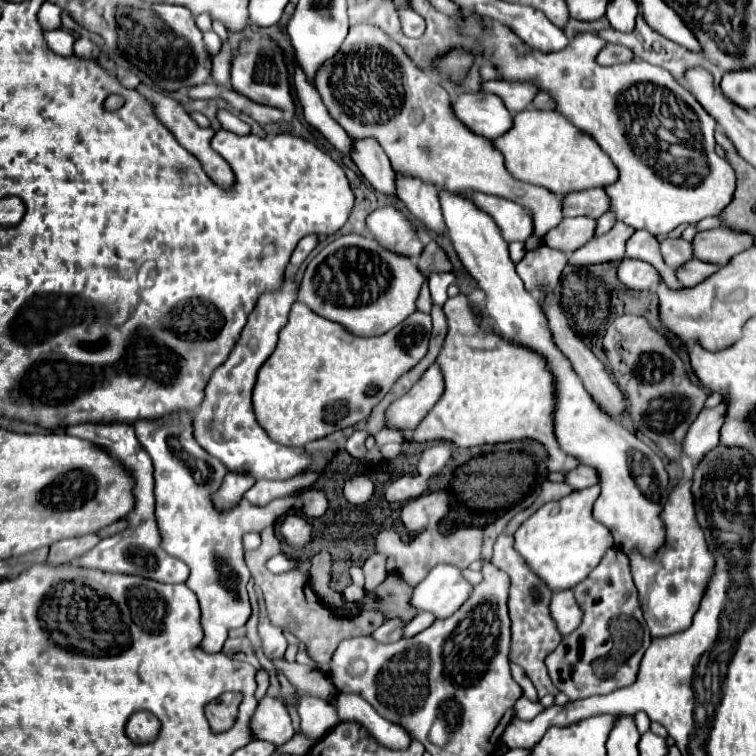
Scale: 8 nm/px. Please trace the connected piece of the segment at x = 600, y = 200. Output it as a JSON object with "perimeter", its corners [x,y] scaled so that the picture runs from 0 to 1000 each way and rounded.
{"perimeter":[[[800,249],[757,254],[745,261],[746,287],[778,286],[791,290],[800,280],[806,280],[806,259],[800,257]]]}

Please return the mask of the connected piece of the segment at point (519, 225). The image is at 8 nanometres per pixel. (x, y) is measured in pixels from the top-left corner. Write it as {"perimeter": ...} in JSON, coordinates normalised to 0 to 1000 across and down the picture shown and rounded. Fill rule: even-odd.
{"perimeter":[[[636,254],[626,257],[623,265],[657,294],[671,320],[679,320],[679,317],[694,320],[705,310],[705,286],[700,275],[684,267],[676,267],[671,262],[636,257]]]}

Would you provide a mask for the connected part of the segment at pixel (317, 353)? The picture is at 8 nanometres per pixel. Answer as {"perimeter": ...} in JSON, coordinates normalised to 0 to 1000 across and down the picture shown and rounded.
{"perimeter":[[[390,399],[388,407],[385,407],[385,415],[382,415],[382,426],[380,431],[372,437],[369,442],[369,455],[364,460],[364,466],[353,474],[353,479],[345,484],[343,489],[343,500],[340,500],[340,508],[337,508],[337,516],[335,516],[335,542],[337,542],[337,550],[343,556],[343,561],[351,566],[351,571],[356,574],[358,582],[369,585],[369,587],[377,587],[377,590],[403,590],[406,585],[411,582],[419,582],[419,579],[427,579],[438,571],[446,571],[451,566],[459,566],[459,563],[470,563],[472,558],[483,556],[491,542],[507,529],[507,524],[520,513],[520,508],[536,495],[541,492],[562,468],[565,468],[565,460],[567,460],[567,447],[570,447],[570,418],[567,415],[560,415],[560,413],[549,413],[544,415],[536,426],[530,426],[528,431],[522,431],[520,437],[515,437],[512,442],[504,442],[504,444],[491,444],[491,447],[480,447],[480,444],[470,444],[464,442],[456,431],[446,429],[446,426],[438,426],[422,415],[417,415],[414,410],[409,410],[409,405],[398,402],[398,399]]]}

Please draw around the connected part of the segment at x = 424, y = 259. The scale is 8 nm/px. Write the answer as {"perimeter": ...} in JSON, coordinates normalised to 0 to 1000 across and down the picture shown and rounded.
{"perimeter":[[[570,317],[570,320],[562,325],[562,331],[560,331],[557,339],[554,339],[552,352],[554,352],[554,357],[557,357],[562,365],[567,365],[570,360],[578,360],[578,357],[581,357],[581,360],[594,360],[594,357],[597,357],[597,347],[594,347],[589,331],[581,328],[575,317]]]}

